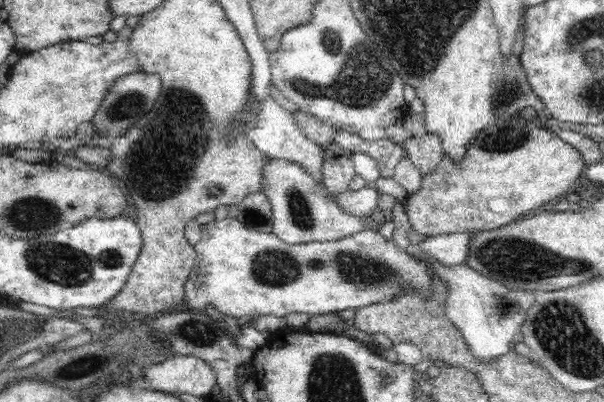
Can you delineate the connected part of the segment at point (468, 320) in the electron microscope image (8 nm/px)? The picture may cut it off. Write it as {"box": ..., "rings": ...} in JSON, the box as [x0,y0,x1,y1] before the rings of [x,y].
{"box":[407,230,538,361],"rings":[[[412,230],[409,233],[409,246],[407,252],[418,259],[431,262],[436,274],[448,285],[446,297],[446,314],[456,328],[462,333],[467,342],[469,351],[478,357],[479,361],[491,361],[491,357],[499,357],[510,350],[511,341],[527,315],[527,310],[533,305],[538,292],[511,290],[501,282],[489,280],[475,272],[473,268],[463,263],[452,268],[447,268],[433,256],[423,255],[419,243],[425,239],[423,234]]]}

